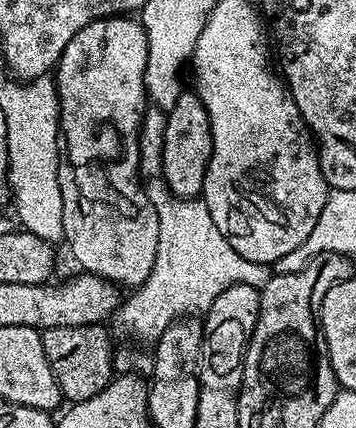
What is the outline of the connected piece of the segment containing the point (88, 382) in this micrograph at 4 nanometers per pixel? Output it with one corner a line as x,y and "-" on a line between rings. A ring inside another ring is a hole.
103,324
42,329
45,358
49,358
49,370
53,370
53,378
57,378
64,401
71,404
85,402
93,398
93,394
101,394
116,375
114,358
117,348
111,345
111,336
105,329

